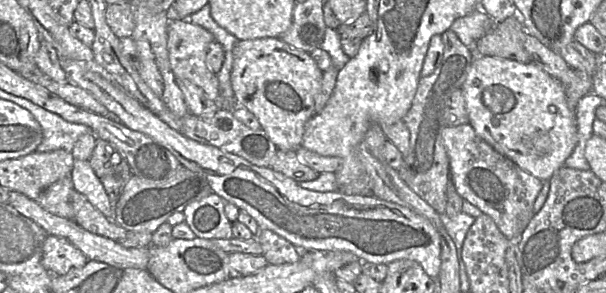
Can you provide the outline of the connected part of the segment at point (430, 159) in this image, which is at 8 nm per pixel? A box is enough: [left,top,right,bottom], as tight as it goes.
[397,29,473,215]

